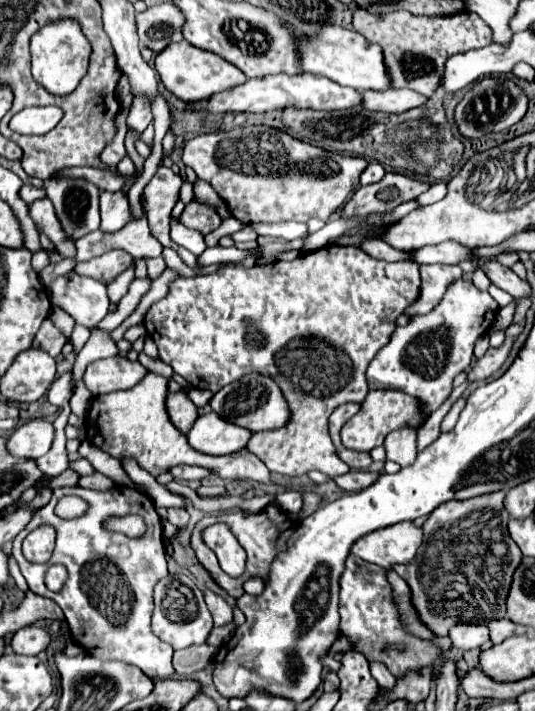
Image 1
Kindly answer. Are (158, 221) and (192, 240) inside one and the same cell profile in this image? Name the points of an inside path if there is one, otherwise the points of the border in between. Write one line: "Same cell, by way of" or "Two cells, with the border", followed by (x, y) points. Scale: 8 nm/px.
Two cells, with the border (170, 220), (170, 237), (172, 241), (198, 256)

